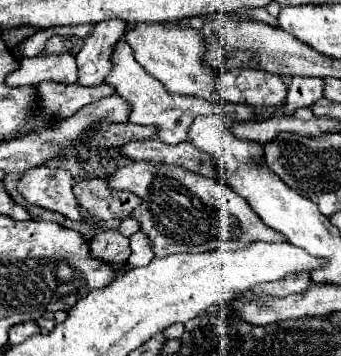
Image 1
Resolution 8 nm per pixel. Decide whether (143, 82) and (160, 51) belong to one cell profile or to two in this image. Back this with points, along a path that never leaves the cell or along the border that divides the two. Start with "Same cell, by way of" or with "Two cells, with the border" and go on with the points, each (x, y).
Two cells, with the border (123, 39), (133, 48), (135, 59), (145, 68), (145, 71), (161, 81), (167, 88), (167, 91), (175, 95), (198, 97)

